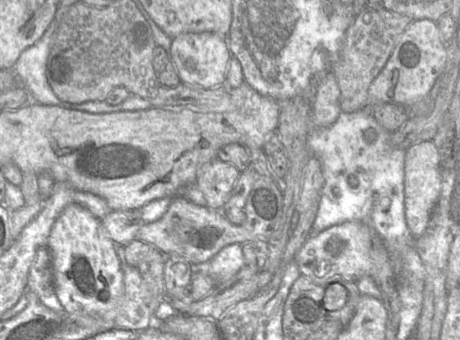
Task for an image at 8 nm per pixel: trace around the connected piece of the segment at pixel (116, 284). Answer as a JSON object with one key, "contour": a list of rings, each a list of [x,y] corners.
{"contour":[[[79,204],[68,205],[55,221],[49,238],[53,287],[63,309],[67,312],[105,313],[119,308],[124,294],[123,271],[111,239],[101,220]]]}

